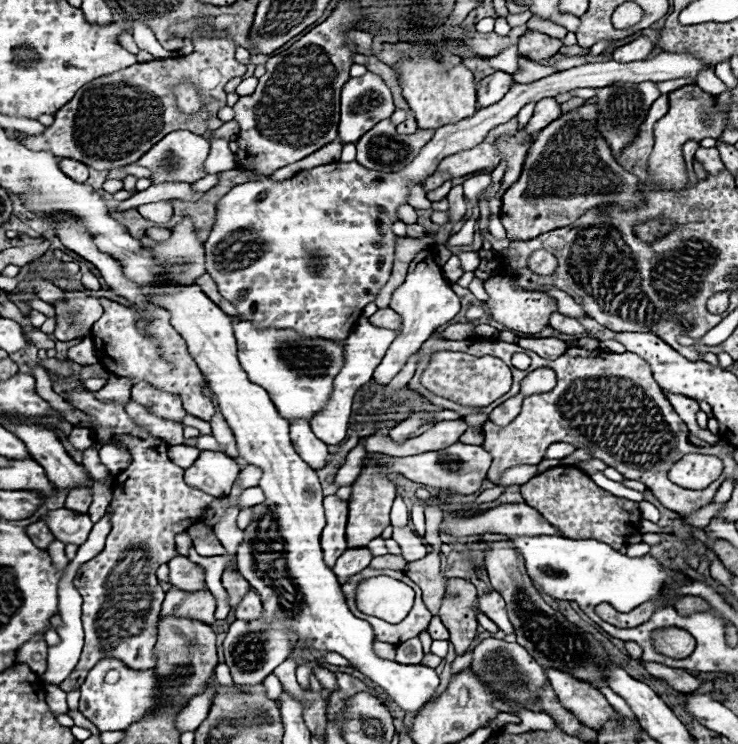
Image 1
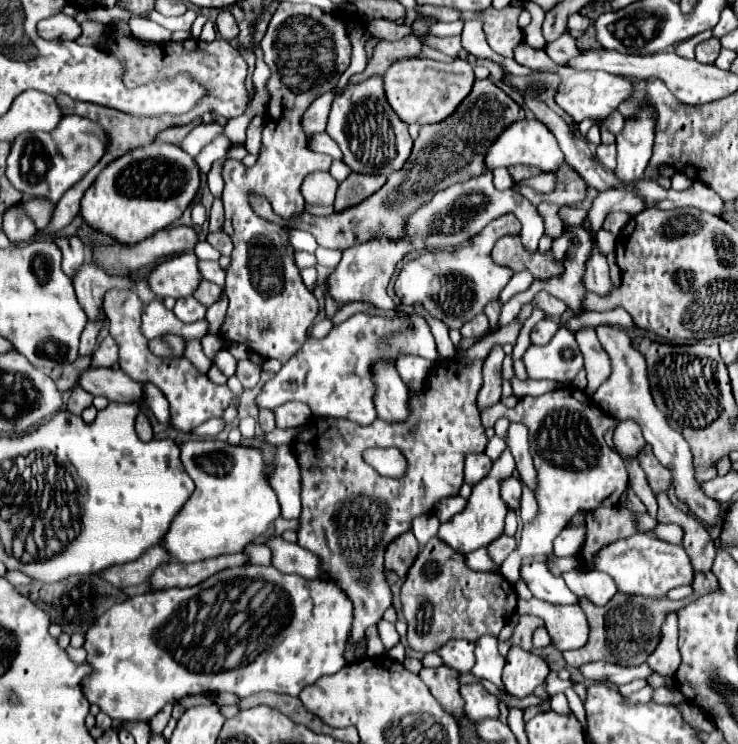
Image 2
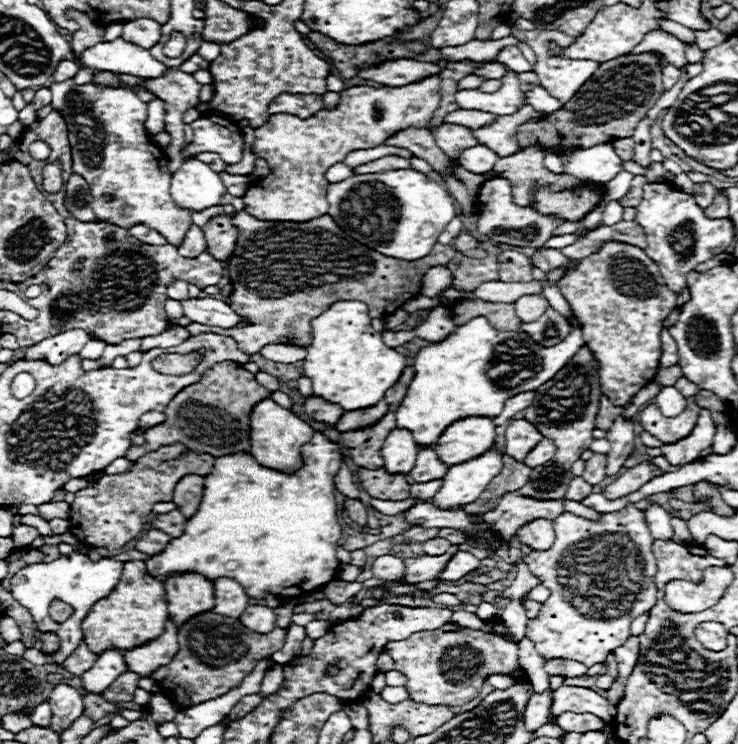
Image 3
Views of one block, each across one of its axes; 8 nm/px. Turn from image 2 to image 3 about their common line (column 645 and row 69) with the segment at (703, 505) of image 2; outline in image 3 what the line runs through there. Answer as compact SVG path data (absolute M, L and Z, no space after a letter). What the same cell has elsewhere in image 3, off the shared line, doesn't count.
M398 58L398 60L380 62L378 66L372 66L372 68L362 68L358 72L358 76L364 80L374 80L378 84L386 84L386 86L402 86L402 84L410 84L414 80L422 80L434 72L438 72L438 66L434 66L430 62Z

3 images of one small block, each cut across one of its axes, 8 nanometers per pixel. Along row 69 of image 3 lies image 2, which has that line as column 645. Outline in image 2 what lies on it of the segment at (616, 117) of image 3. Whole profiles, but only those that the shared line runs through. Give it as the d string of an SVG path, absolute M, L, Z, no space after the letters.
M616 594L606 606L598 608L590 604L588 600L580 600L580 606L590 622L590 634L588 642L578 650L563 652L566 663L574 668L580 668L583 664L606 660L620 666L638 666L644 664L650 652L658 646L660 640L660 624L664 622L666 612L680 610L690 602L686 600L668 600L668 598L642 598L642 596L626 596Z

